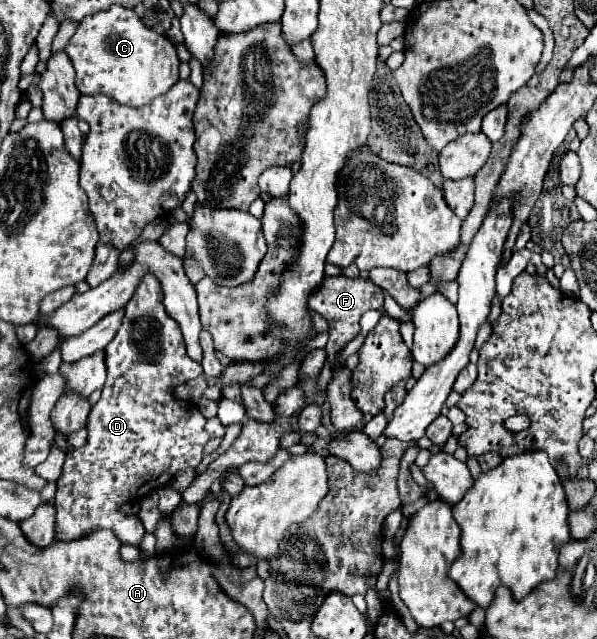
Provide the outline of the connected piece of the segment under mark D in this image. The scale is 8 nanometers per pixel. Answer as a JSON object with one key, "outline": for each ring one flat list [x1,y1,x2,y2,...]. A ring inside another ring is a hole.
{"outline":[[147,274,147,276,141,280,141,284,137,286,135,296,133,296,133,298,127,302,127,306,125,306,125,316,123,316,123,322,121,322,121,326,119,326,119,332,115,334,115,338,113,338,113,340,107,344,107,348,105,348,107,382,105,382,105,386,103,386,103,392,101,392,99,402,93,406,93,410,91,410,91,414,89,414,89,422,87,422,89,440,87,440,85,446,67,452,67,460,65,460,65,464,63,464,63,474,61,474,61,478,57,480,57,494,55,494,55,510,57,510,55,536,57,536,57,540,67,540,67,542,69,542,69,540,81,538,83,532,87,532,87,530,93,530,93,528,107,528,107,530,115,532,115,536,117,536,123,544,133,544,133,546,139,544,141,538,143,538,143,534,145,534,145,528,143,528,142,522,138,517,128,517,127,514,123,514,123,512,117,512,119,506,121,506,121,504,127,504,127,502,131,502,131,500,141,500,141,498,145,498,151,490,157,490,157,488,167,486,169,480,171,480,179,470,189,468,189,466,191,466,191,468,197,468,197,466,201,464,203,446,209,442,209,434,207,434,205,428,203,428,203,426,205,426,205,418,199,414,199,410,197,410,195,404,188,403,188,406,181,406,181,400,175,398,173,388,179,386,179,384,183,384,183,382,187,382,187,380,191,380,191,378,201,376,201,374,203,374,203,368,201,368,199,362,195,362,195,360,191,360,191,358,187,356,185,344,183,344,183,338,181,338,181,330,179,330,179,324,165,312,161,300,163,300,163,292,161,292,159,280,157,280,153,274],[167,410,171,410,171,426,169,426,169,420,167,420,167,414,165,414]]}

